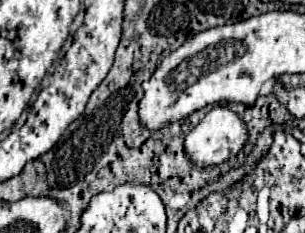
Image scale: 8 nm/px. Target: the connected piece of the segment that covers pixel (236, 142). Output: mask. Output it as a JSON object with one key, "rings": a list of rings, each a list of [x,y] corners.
{"rings":[[[228,107],[212,109],[186,137],[184,149],[198,167],[224,163],[246,143],[245,123]]]}

